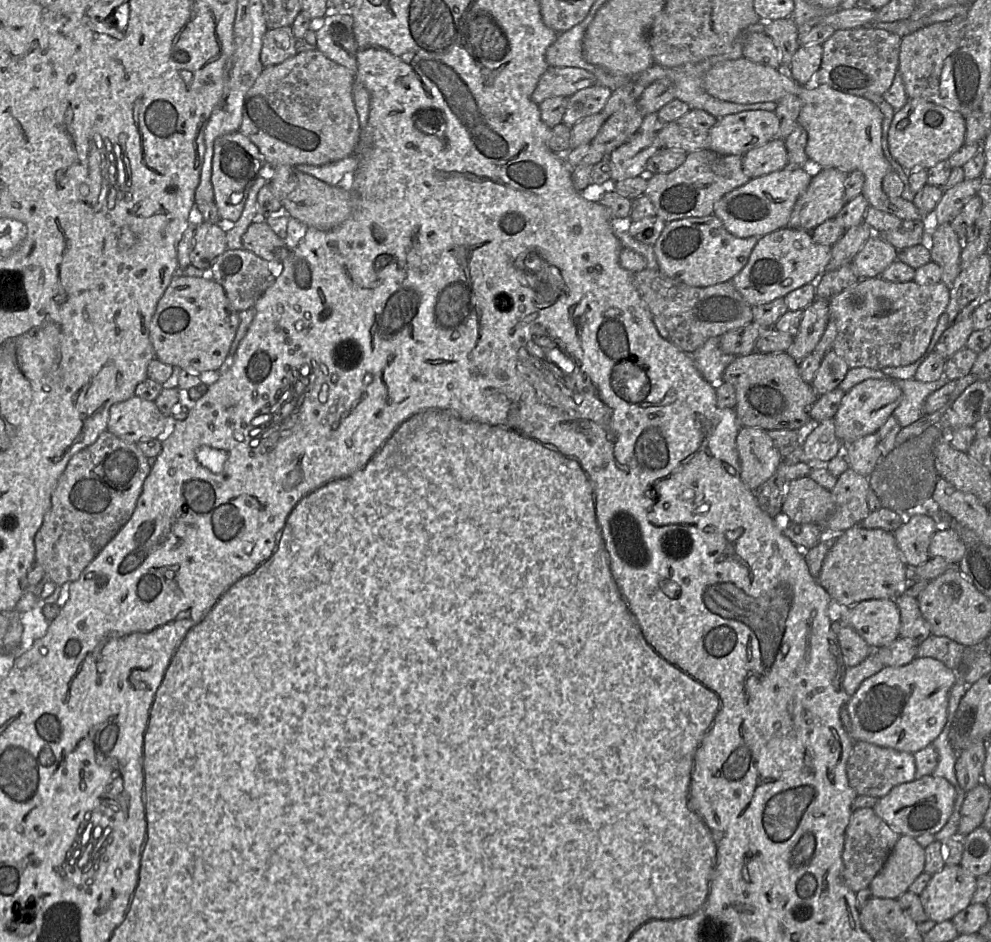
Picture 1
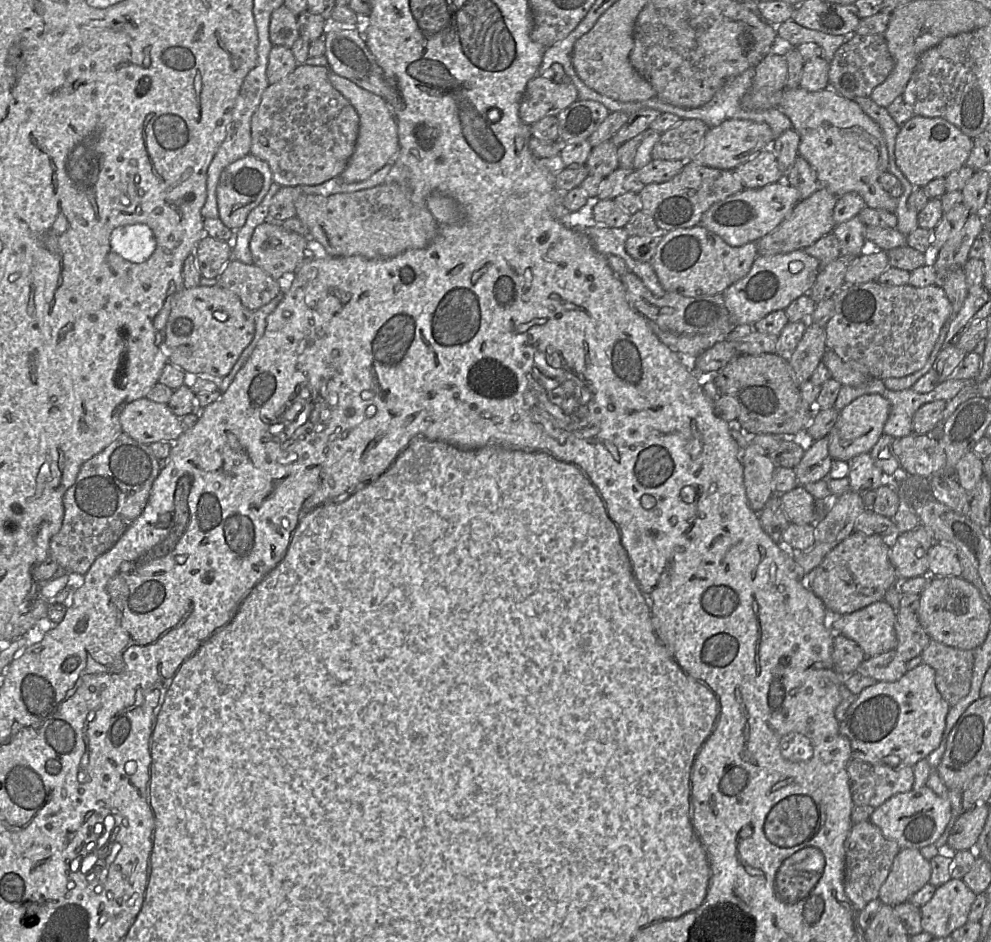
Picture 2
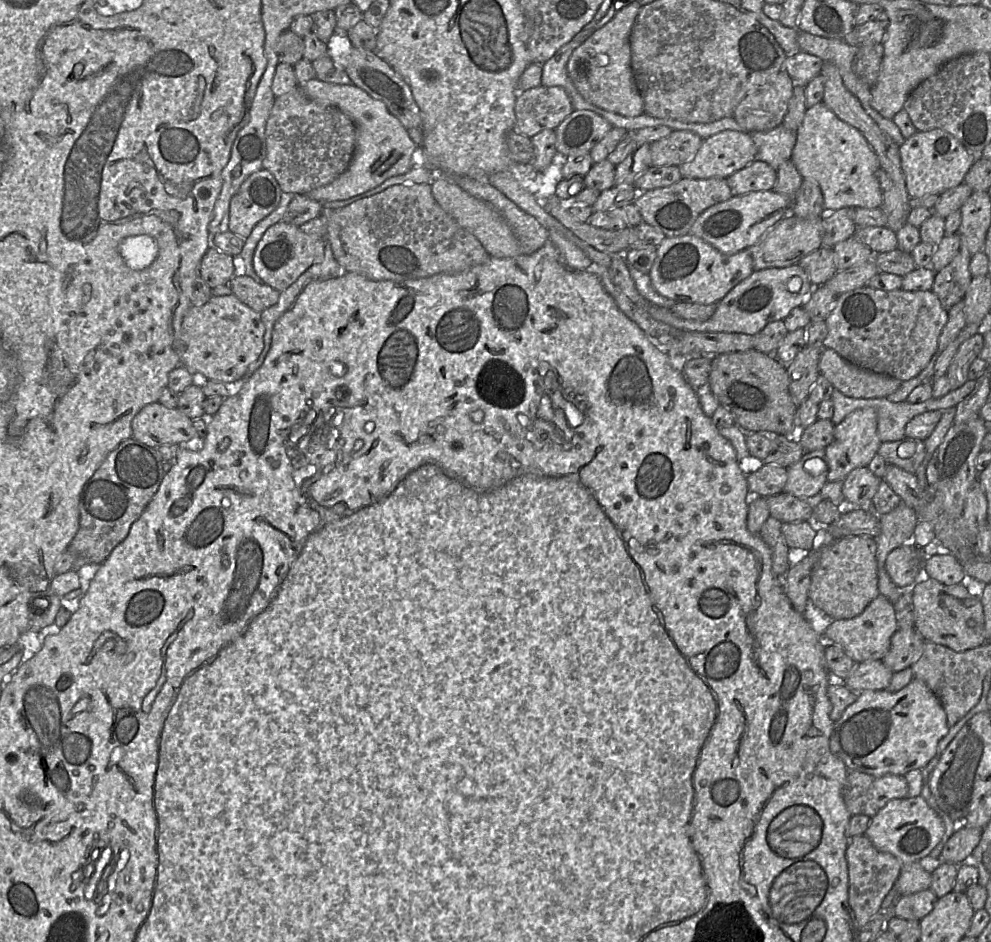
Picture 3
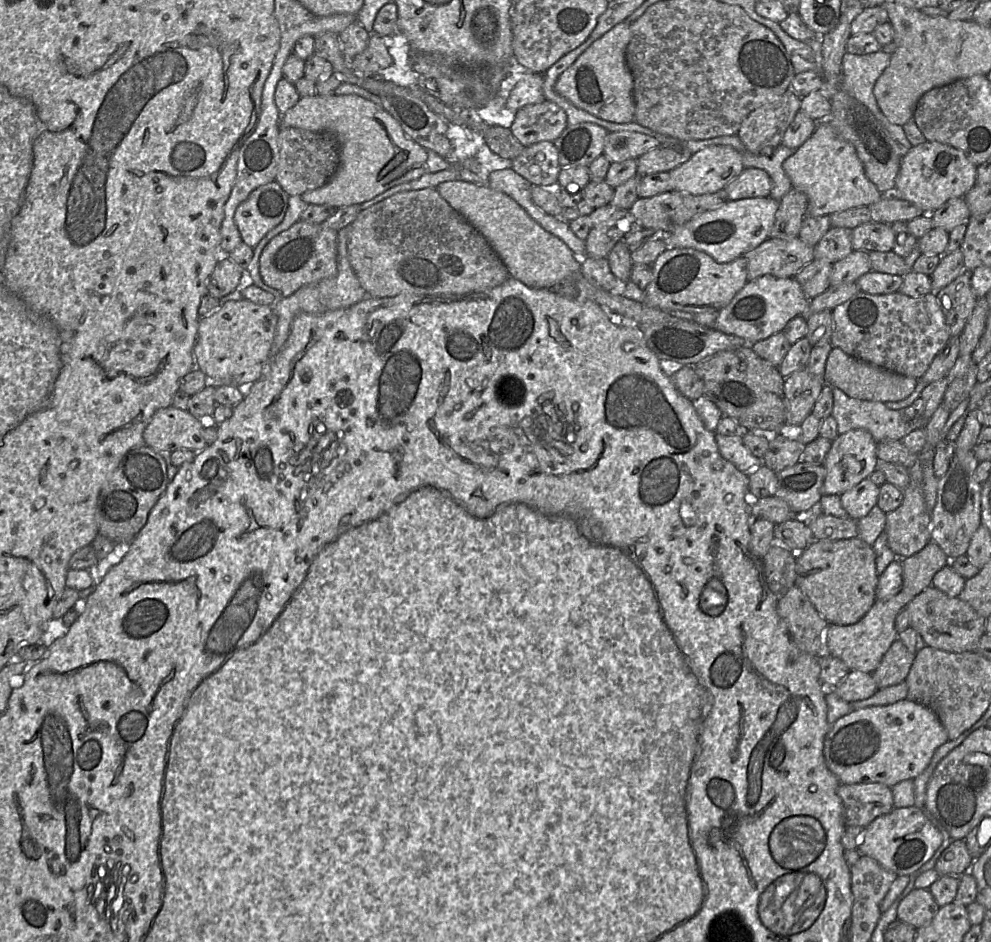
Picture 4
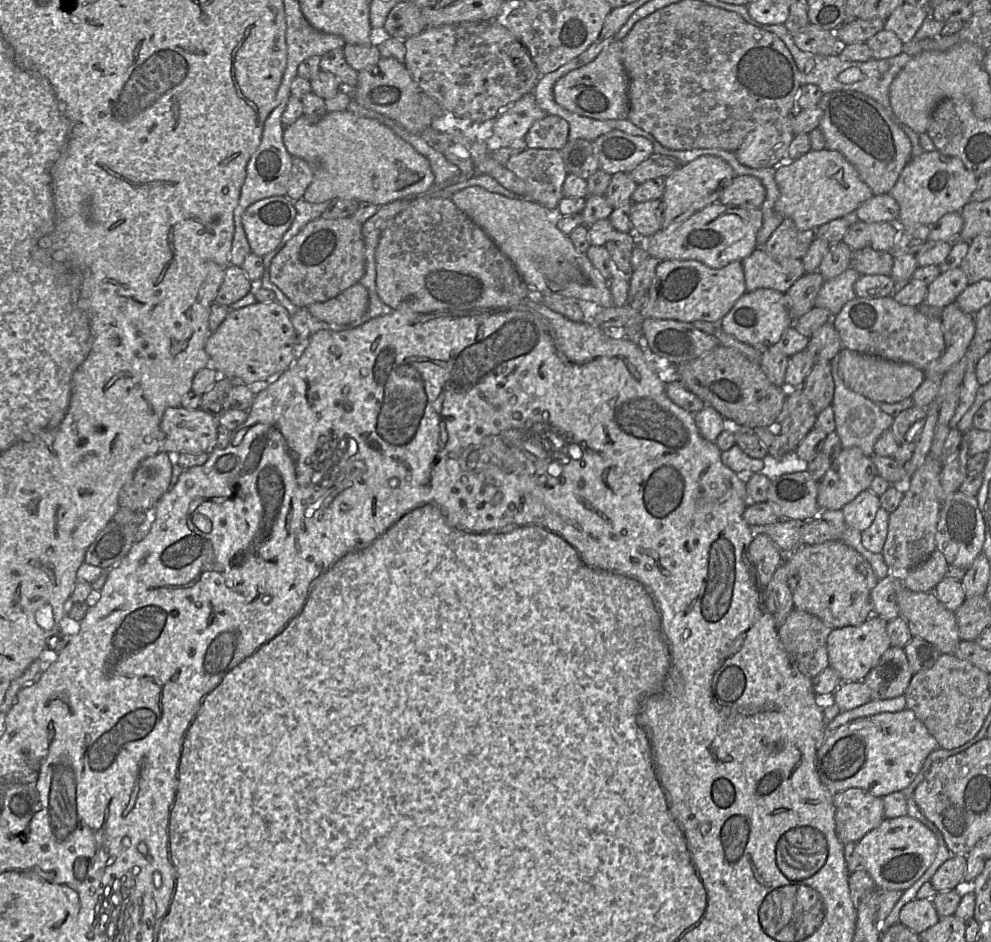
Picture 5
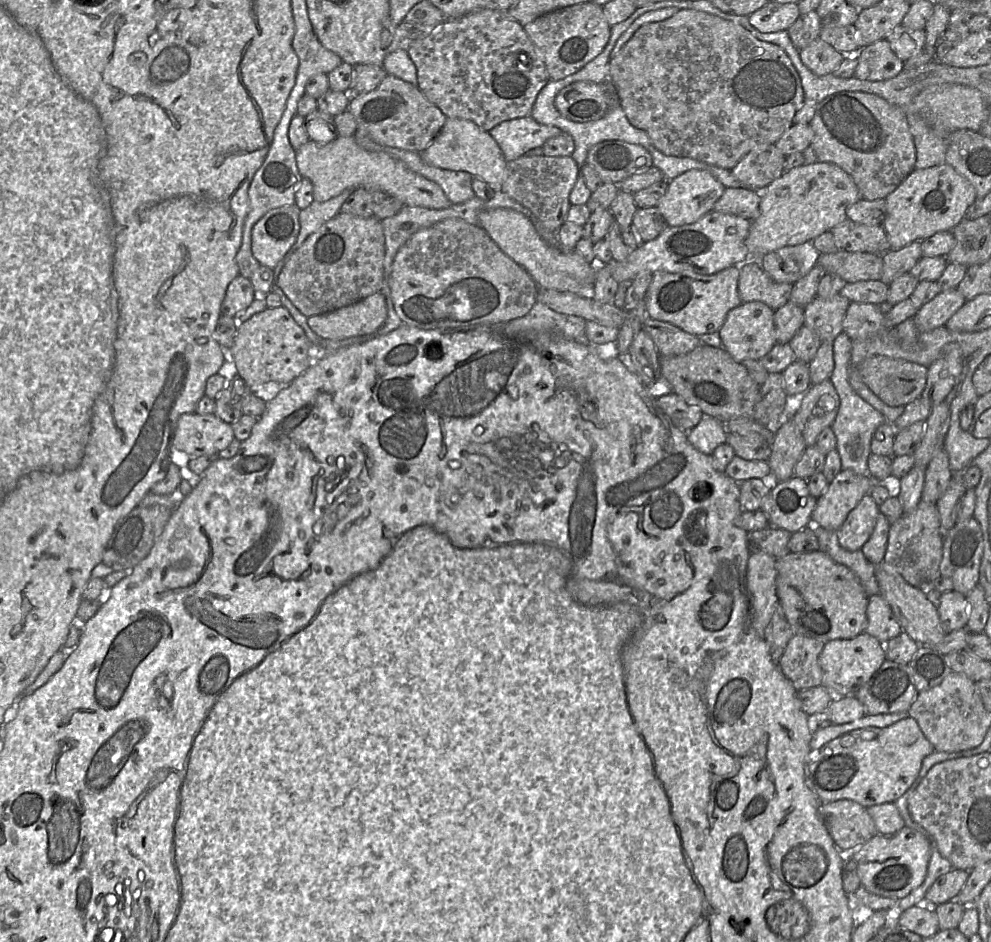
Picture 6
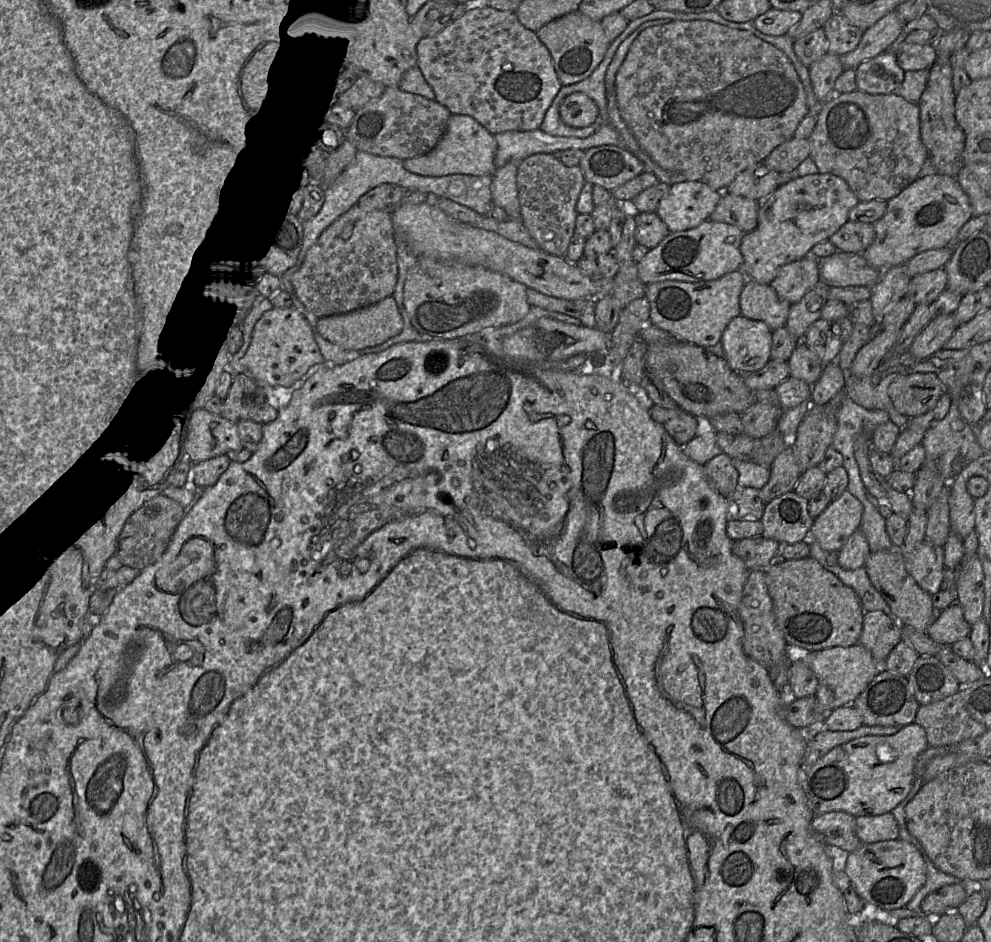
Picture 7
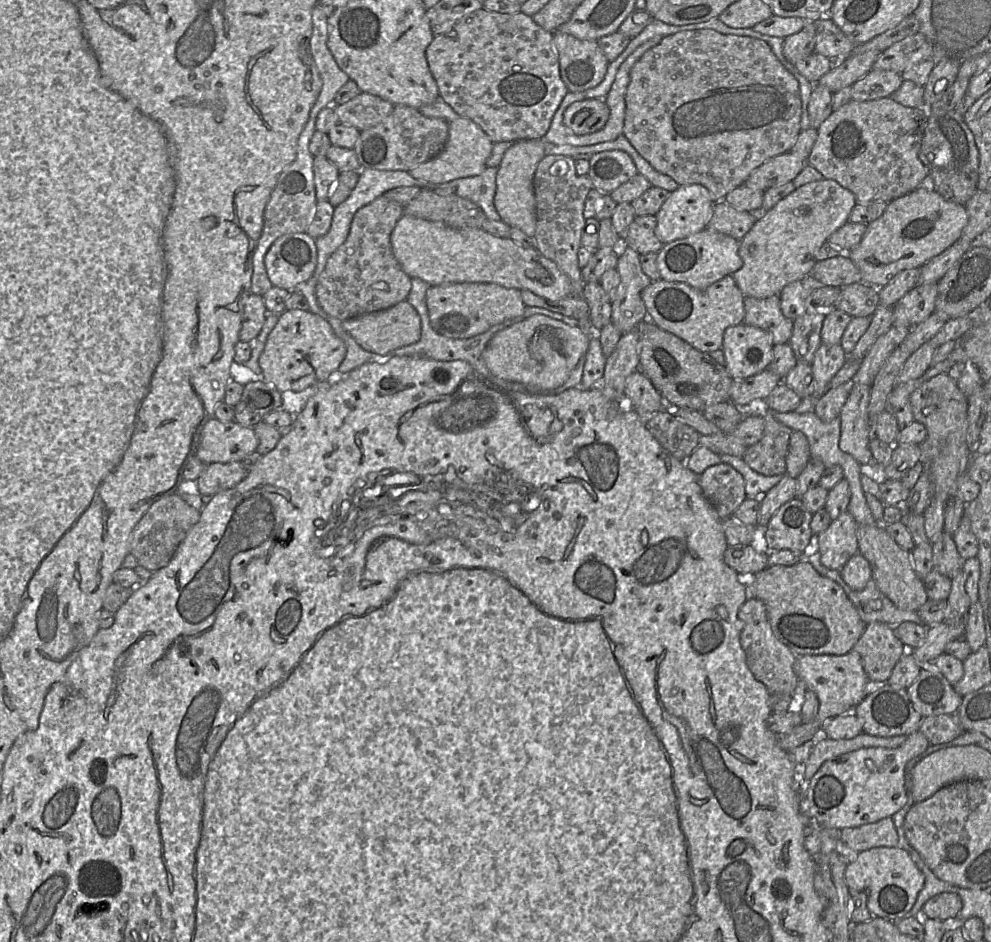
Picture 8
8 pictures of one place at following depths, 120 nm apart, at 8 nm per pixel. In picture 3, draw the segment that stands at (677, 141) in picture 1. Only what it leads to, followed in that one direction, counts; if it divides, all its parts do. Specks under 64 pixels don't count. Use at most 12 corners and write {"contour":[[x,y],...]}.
{"contour":[[673,130],[650,144],[652,166],[680,166],[703,138]]}

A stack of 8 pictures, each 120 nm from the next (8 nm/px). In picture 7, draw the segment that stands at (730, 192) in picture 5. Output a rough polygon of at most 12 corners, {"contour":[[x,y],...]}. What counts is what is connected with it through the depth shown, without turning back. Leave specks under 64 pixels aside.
{"contour":[[725,192],[709,219],[748,233],[758,201]]}

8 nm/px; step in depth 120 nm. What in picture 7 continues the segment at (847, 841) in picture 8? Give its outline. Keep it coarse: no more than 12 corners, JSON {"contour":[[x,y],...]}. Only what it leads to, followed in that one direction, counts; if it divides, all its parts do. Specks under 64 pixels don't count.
{"contour":[[892,812],[856,817],[862,844],[899,838]]}

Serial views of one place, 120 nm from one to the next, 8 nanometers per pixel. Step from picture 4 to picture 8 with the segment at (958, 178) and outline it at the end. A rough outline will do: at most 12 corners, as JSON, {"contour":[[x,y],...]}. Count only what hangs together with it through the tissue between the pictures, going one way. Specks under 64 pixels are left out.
{"contour":[[917,188],[846,254],[880,289],[962,236],[965,205]]}

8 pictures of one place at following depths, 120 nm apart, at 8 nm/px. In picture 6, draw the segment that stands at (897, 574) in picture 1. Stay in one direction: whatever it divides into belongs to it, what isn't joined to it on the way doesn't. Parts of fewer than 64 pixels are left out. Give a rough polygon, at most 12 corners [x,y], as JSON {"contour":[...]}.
{"contour":[[816,550],[776,560],[794,634],[827,643],[865,631],[869,596]]}

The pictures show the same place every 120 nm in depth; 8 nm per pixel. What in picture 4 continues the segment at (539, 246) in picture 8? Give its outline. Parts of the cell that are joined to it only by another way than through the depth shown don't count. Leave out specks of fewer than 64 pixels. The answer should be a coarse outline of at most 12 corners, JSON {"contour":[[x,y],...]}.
{"contour":[[551,141],[525,147],[511,169],[532,185],[554,186],[561,170]]}

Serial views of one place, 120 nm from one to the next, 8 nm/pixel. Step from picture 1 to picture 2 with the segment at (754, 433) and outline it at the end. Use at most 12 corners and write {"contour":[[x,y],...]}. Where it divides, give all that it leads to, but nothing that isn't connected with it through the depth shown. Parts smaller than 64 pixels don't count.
{"contour":[[753,443],[741,450],[746,496],[759,513],[776,465]]}

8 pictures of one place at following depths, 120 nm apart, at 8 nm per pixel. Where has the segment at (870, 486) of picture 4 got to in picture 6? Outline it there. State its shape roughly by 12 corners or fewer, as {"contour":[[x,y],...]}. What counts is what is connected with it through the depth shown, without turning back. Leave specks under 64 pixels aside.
{"contour":[[867,493],[837,531],[840,545],[861,550],[879,505]]}

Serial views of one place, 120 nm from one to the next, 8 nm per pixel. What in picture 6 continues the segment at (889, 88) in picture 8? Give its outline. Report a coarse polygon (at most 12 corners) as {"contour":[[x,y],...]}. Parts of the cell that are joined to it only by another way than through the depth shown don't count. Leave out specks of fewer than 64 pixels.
{"contour":[[886,38],[861,48],[855,77],[881,81],[904,62]]}

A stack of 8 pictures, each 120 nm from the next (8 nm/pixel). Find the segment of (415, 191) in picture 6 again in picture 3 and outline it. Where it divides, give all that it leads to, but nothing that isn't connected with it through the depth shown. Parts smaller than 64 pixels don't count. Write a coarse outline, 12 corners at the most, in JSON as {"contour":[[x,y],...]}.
{"contour":[[315,77],[310,99],[353,120],[348,168],[306,193],[351,198],[405,174],[420,147],[382,101]]}

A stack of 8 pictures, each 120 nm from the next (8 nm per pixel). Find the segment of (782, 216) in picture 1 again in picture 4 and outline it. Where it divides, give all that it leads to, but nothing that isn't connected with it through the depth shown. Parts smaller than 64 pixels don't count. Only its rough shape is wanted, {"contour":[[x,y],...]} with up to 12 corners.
{"contour":[[731,200],[663,239],[718,263],[770,237],[779,202]]}

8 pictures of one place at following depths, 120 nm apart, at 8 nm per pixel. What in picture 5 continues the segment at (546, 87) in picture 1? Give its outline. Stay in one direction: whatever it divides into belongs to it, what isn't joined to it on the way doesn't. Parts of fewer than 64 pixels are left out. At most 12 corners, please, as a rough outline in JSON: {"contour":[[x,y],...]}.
{"contour":[[546,115],[524,138],[527,147],[560,151],[569,124]]}

